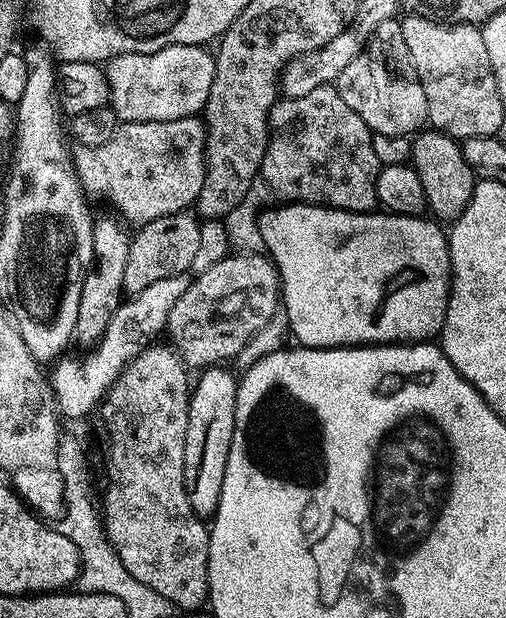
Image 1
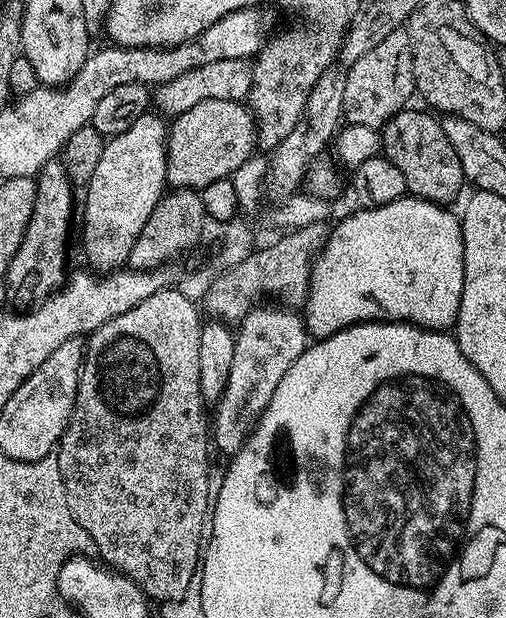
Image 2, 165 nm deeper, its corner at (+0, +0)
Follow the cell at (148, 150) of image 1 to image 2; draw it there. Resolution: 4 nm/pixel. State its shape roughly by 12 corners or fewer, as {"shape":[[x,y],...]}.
{"shape":[[206,98],[171,121],[168,182],[201,190],[254,155],[247,103]]}

